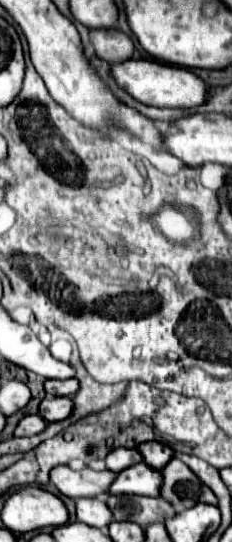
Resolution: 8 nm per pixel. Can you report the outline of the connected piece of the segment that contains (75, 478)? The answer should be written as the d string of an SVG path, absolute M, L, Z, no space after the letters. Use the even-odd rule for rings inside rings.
M54 466L50 470L50 482L68 498L94 498L108 490L116 474L110 470L96 472L92 468L72 470L70 466Z

